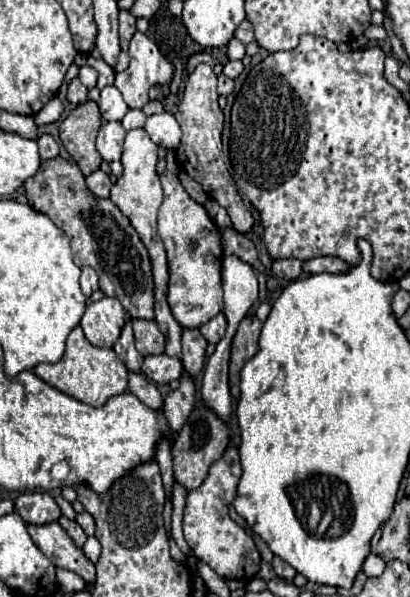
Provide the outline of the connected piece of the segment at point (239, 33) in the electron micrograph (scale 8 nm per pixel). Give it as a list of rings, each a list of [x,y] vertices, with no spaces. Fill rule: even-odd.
[[[246,20],[246,22],[242,22],[242,26],[238,26],[238,30],[236,30],[236,34],[234,34],[242,44],[248,44],[248,42],[252,42],[254,40],[254,30],[252,30],[252,26],[250,26],[250,22]]]

